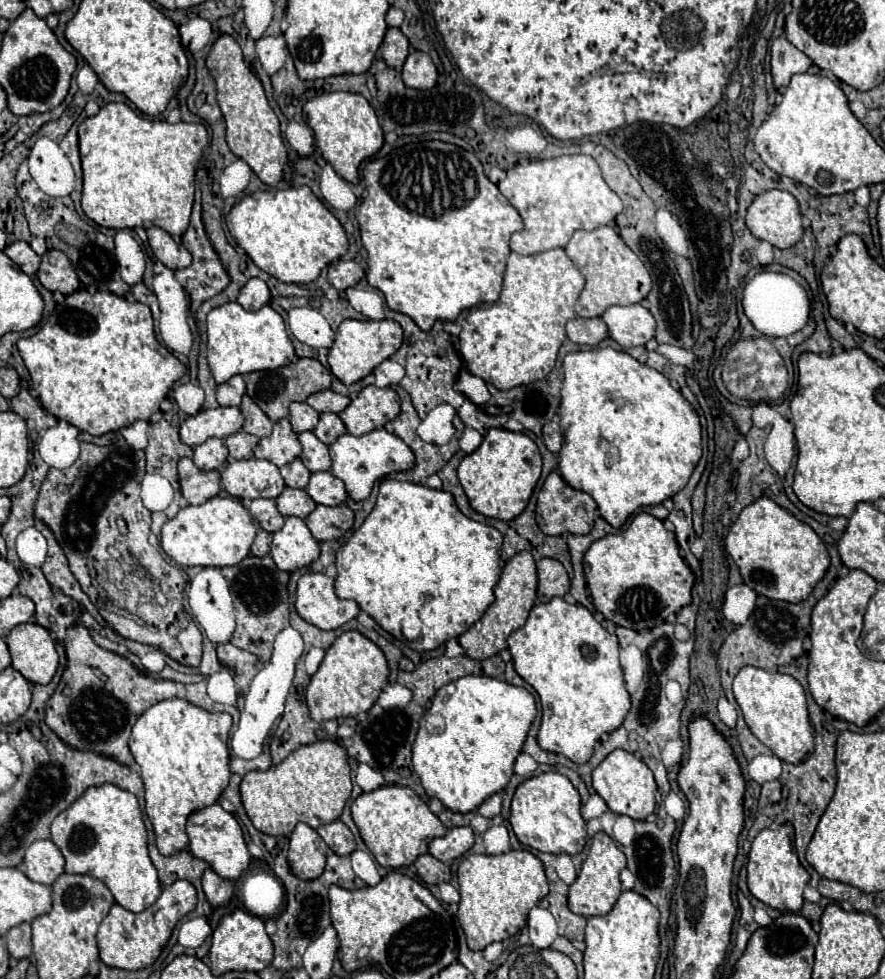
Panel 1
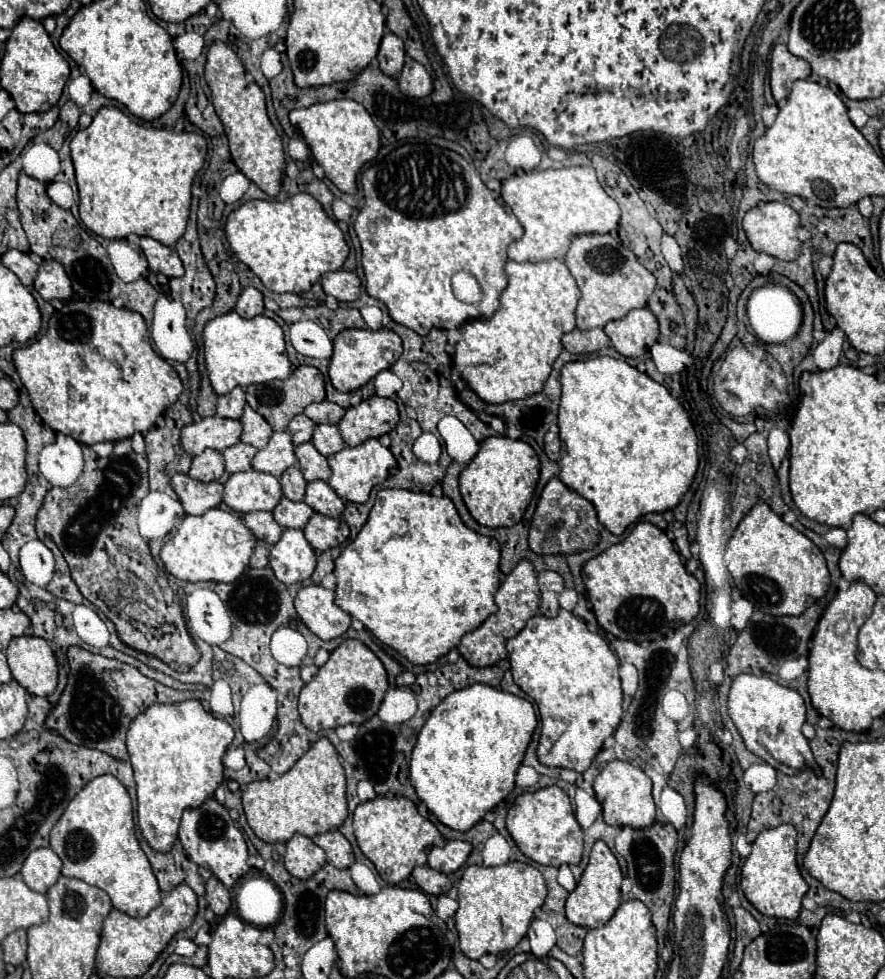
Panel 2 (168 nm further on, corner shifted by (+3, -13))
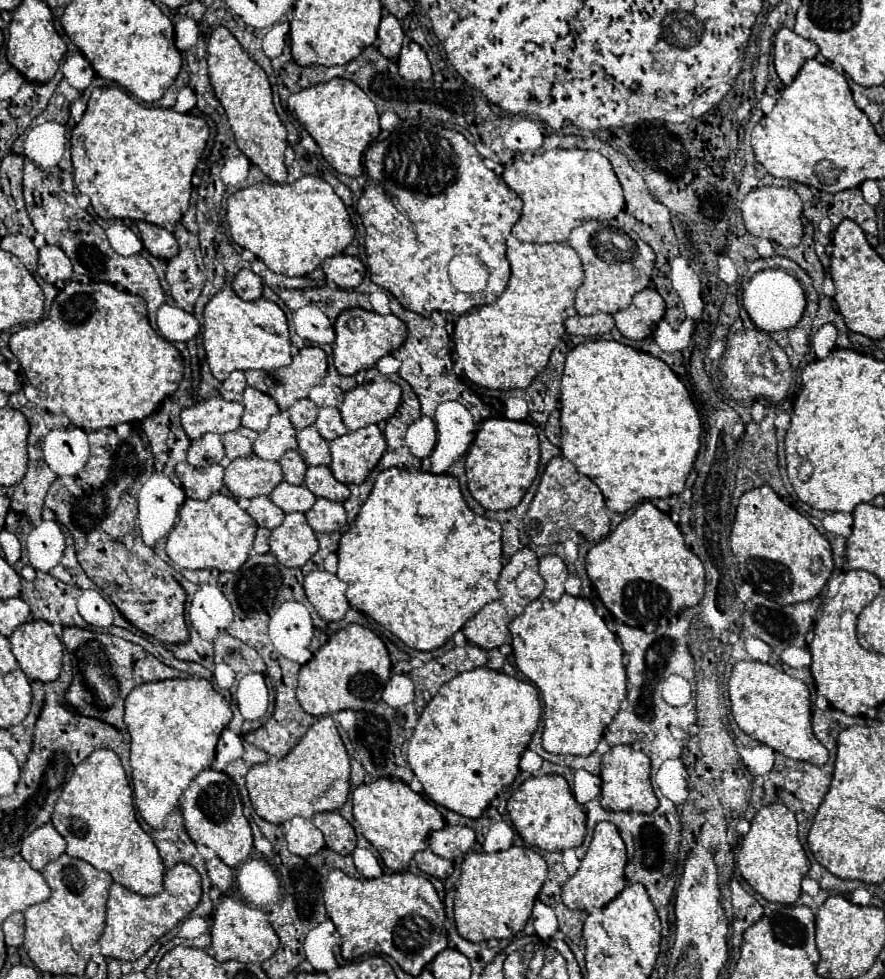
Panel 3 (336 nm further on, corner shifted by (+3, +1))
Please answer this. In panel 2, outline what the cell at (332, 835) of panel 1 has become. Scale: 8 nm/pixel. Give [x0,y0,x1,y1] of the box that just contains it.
[312,828,354,868]

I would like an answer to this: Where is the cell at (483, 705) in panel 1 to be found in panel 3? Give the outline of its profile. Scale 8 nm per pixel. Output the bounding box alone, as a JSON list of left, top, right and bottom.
[407,668,542,818]

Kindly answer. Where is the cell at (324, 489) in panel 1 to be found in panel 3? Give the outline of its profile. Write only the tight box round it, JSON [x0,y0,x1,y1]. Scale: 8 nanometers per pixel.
[304,466,350,503]

